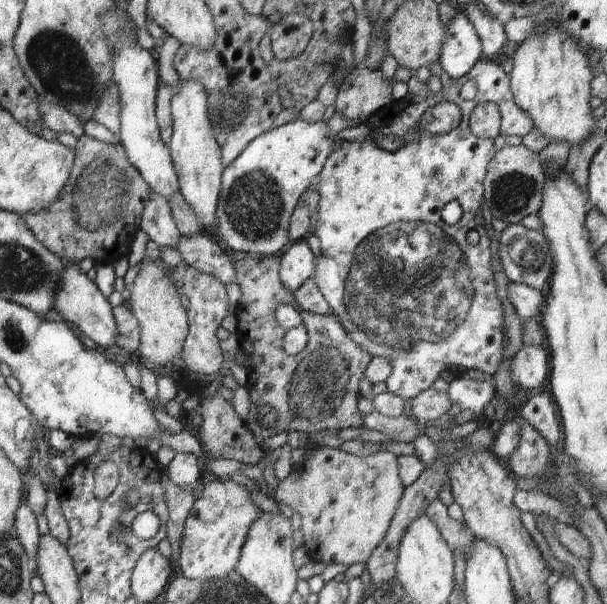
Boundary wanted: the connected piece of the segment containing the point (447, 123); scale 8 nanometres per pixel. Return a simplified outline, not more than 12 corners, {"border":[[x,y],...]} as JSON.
{"border":[[441,102],[425,111],[418,127],[446,134],[459,127],[461,109]]}

